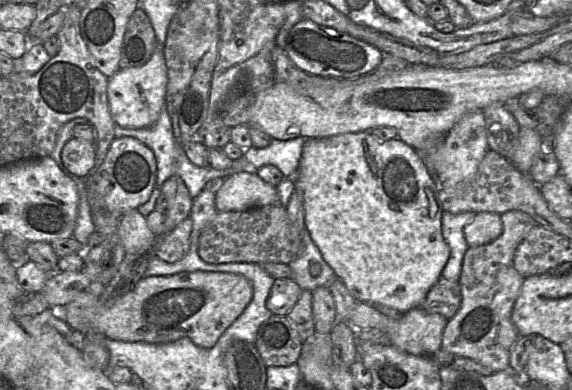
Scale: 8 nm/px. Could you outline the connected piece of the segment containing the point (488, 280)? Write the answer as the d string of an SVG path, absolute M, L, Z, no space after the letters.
M509 210L500 214L502 233L492 242L469 247L462 261L460 289L462 295L461 307L445 326L442 339L442 349L454 355L470 358L490 368L493 372L510 370L511 349L520 337L513 322L512 310L519 295L524 277L514 267L514 254L518 244L536 223L533 218L519 210Z

